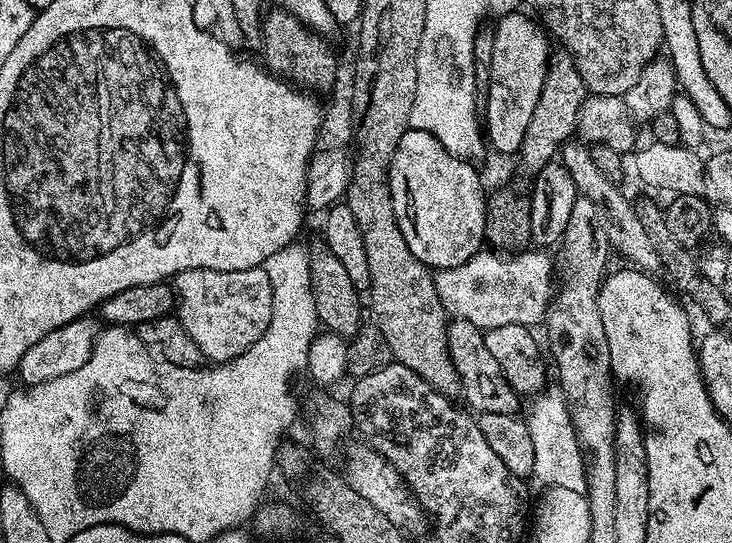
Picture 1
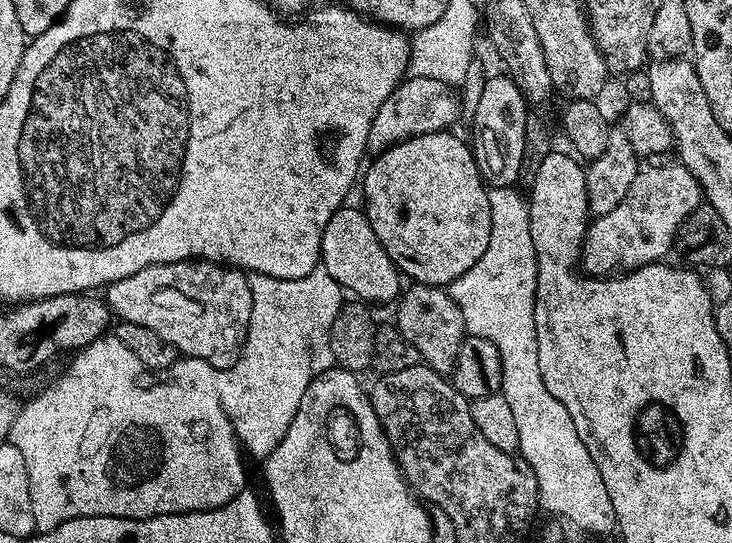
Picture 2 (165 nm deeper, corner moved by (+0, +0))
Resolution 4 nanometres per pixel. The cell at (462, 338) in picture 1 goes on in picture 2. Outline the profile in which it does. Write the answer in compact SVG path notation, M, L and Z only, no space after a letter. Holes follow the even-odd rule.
M413 283L411 287L409 292L407 289L399 297L395 305L397 308L394 327L404 336L406 342L412 343L420 351L423 363L435 372L451 373L454 357L458 354L466 335L462 310L443 287L418 283Z

